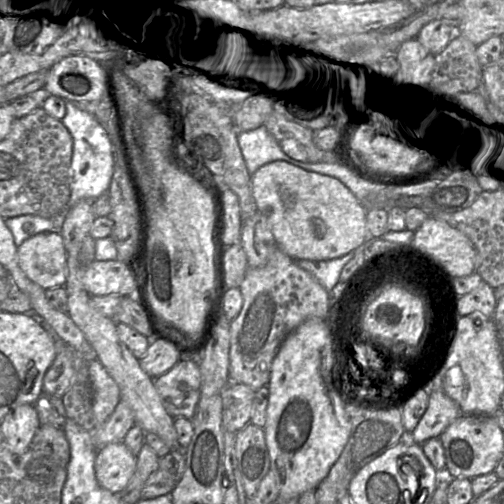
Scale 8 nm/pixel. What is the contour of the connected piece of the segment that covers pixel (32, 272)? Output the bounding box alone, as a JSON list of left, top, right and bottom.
[17,235,67,290]

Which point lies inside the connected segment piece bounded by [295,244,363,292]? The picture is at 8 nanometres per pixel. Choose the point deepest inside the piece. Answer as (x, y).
(326, 272)

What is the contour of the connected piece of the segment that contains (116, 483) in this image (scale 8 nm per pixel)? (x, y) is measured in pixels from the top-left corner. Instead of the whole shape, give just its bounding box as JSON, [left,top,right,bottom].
[94,442,137,494]

